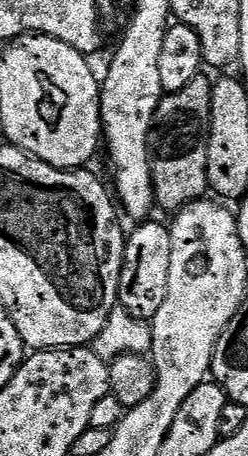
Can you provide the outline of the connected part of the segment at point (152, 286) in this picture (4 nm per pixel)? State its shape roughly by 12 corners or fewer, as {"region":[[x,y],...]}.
{"region":[[164,221],[129,231],[119,305],[153,321],[168,292]]}

